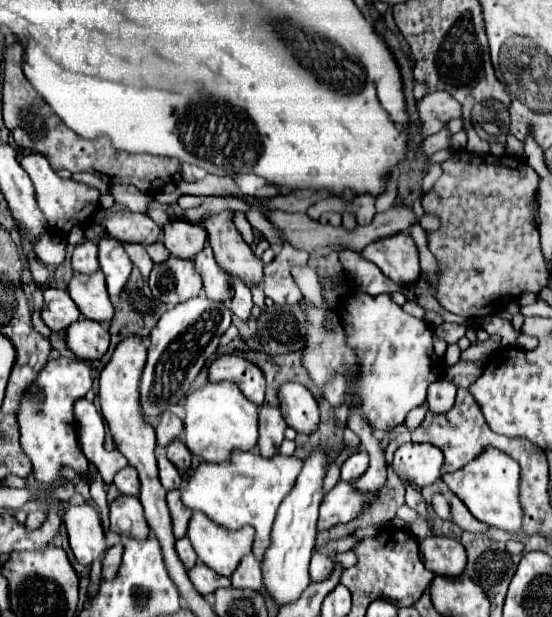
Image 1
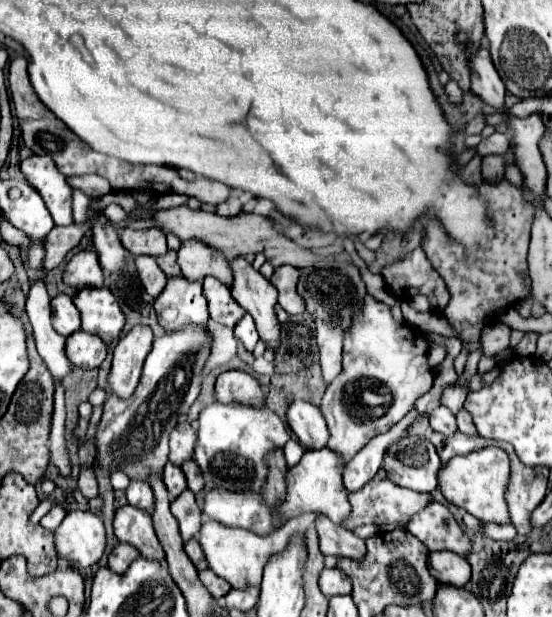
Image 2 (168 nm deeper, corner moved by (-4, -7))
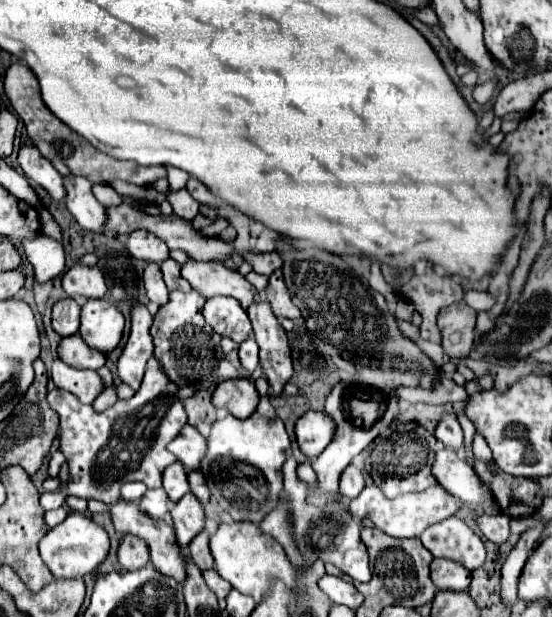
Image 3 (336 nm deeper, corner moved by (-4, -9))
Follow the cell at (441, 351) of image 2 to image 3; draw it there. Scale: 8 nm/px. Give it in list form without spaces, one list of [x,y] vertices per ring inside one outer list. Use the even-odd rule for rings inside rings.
[[[348,465],[340,477],[340,493],[344,499],[354,499],[364,489],[364,477],[362,471],[354,465]]]

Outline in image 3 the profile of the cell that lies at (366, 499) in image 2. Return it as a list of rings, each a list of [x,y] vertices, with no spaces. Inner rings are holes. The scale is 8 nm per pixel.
[[[376,485],[366,487],[356,499],[350,501],[350,513],[356,519],[368,517],[380,531],[384,531],[390,537],[420,537],[424,529],[428,529],[434,523],[444,521],[446,517],[452,517],[460,509],[460,499],[444,491],[440,485],[432,485],[430,489],[422,493],[408,493],[396,499],[386,499],[382,497],[382,491]]]

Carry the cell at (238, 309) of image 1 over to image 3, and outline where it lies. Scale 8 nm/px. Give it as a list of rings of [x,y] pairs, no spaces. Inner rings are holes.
[[[250,337],[250,339],[246,339],[242,345],[240,345],[240,363],[242,363],[242,367],[246,369],[246,371],[254,371],[256,367],[258,367],[258,345],[256,345],[256,341]]]

